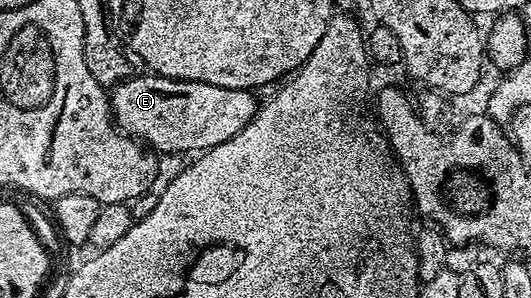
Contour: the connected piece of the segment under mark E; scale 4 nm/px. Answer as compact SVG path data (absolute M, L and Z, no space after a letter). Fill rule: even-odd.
M134 74L110 92L112 119L126 136L143 142L157 154L192 152L199 154L218 146L251 122L258 100L246 88L223 88L193 80L171 80L169 76Z

